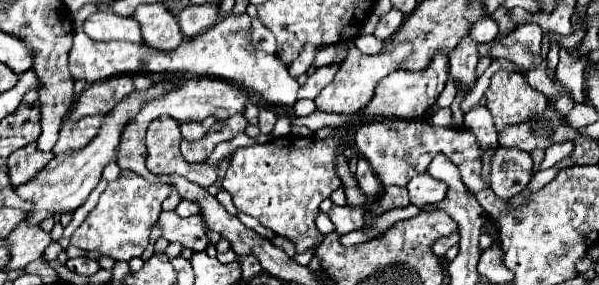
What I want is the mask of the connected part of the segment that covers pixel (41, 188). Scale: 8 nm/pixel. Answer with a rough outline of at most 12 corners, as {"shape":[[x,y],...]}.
{"shape":[[171,86],[129,94],[83,150],[17,186],[27,222],[75,212],[115,162],[121,130]]}

